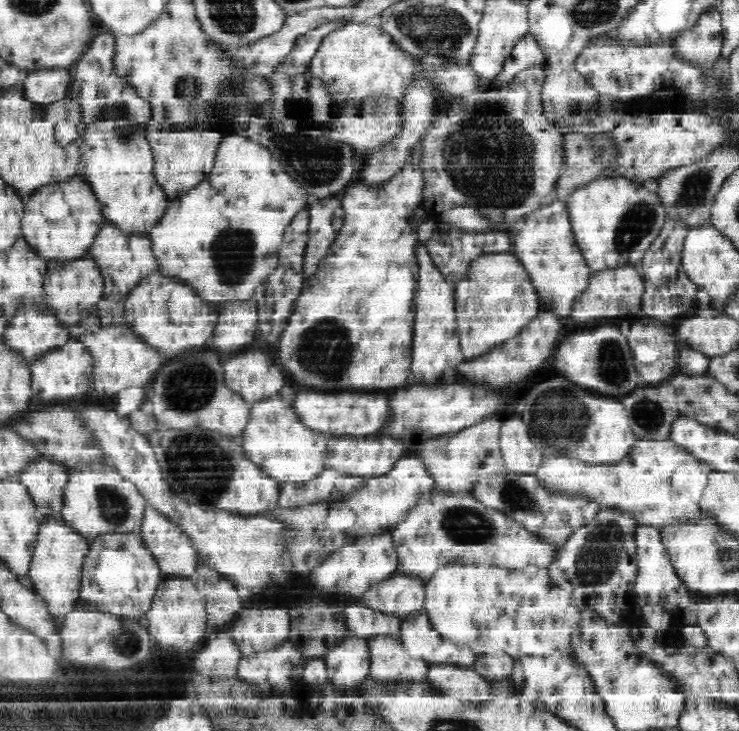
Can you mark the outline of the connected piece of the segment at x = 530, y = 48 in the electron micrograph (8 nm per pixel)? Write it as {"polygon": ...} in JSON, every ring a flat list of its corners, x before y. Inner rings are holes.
{"polygon":[[528,32,516,41,514,48,504,61,502,70,490,80,489,88,499,89,505,87,522,70,541,63,544,64,542,49,538,46,534,36]]}

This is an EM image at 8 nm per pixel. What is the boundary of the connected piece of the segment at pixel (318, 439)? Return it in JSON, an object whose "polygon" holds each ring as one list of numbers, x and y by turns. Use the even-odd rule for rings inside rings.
{"polygon":[[272,394,252,403,248,422,246,422,246,426,244,426,244,430,240,434,240,441,248,458,258,463,258,466,261,466,266,474,269,474,280,483,288,482,288,480,306,482,306,480,318,476,326,466,329,434,321,430,314,430,301,420,296,407,294,407,293,398,282,396,282,394]]}

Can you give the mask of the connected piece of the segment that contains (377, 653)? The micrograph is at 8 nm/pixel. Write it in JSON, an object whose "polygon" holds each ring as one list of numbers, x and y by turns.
{"polygon":[[372,634,369,638,371,665,369,674,378,680,425,680,432,664,414,658,398,634]]}

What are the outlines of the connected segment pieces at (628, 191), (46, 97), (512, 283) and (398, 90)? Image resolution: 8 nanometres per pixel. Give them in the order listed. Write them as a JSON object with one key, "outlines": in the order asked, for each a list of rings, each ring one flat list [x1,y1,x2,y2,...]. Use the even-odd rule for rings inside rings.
{"outlines":[[[618,175,598,177,573,190,566,201,577,243,594,272,639,263,668,220,654,184]],[[54,66,50,69,34,70,24,74,22,85,26,98,32,102,48,104,63,99,70,84,70,68]],[[494,252,494,254,484,253,480,258,472,261,472,268,465,278,455,287,456,318,458,321,458,335,461,343,463,358,470,360,482,354,488,354,490,350,498,349,505,345,510,338,517,336,534,318,539,311,539,295,537,289,532,285,532,280,528,276,528,271,520,259,508,252]],[[349,21,324,37,311,60,312,71,329,86,334,106,346,98,362,98,368,94,389,94,400,98,411,73,420,63,406,59,406,54,383,27,374,27,368,21]]]}

